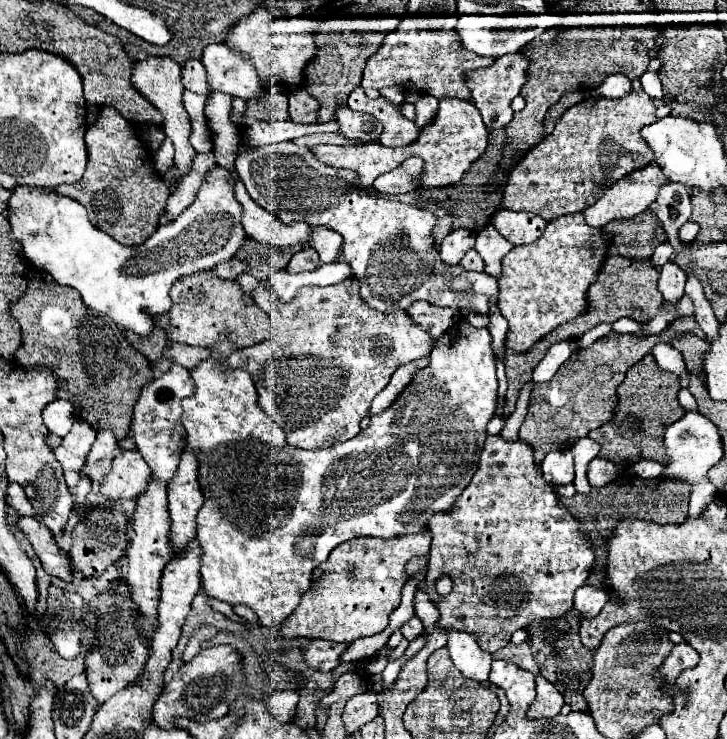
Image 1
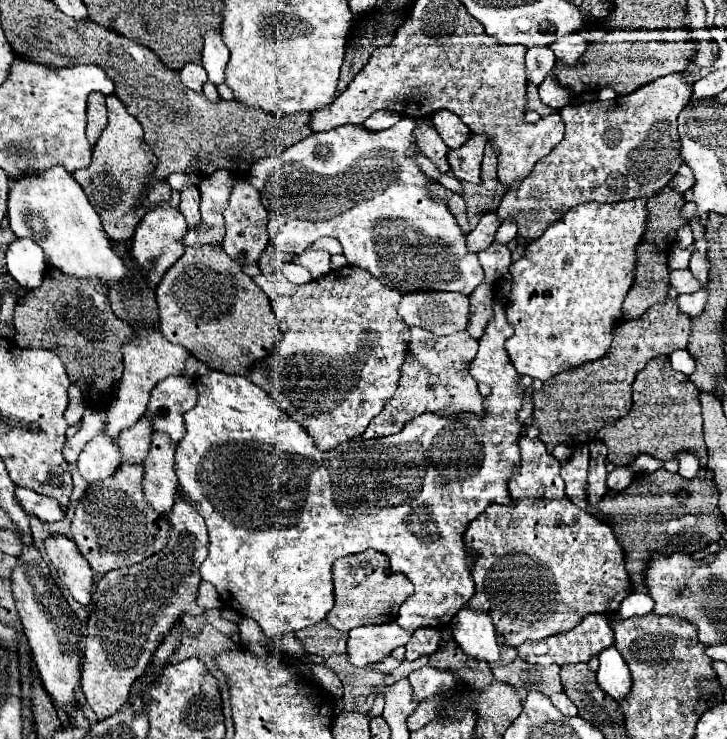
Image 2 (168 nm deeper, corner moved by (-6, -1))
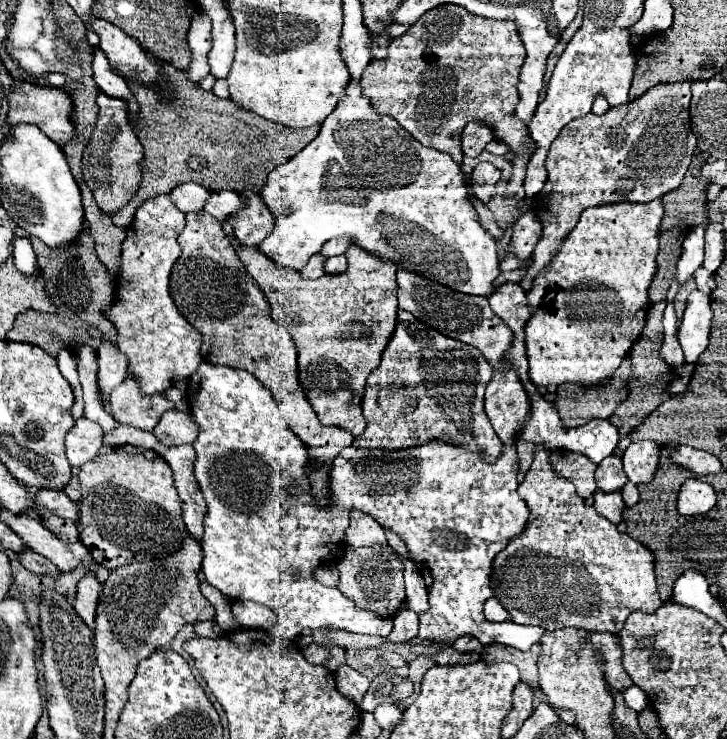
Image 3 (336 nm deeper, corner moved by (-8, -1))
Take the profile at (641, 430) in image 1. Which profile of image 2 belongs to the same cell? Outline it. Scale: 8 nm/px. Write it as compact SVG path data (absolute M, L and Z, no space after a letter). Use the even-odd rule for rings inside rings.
M660 355L652 359L634 381L634 405L626 417L600 429L598 439L608 447L610 463L626 467L634 457L646 453L662 461L676 459L678 453L690 451L698 455L700 463L706 463L706 445L700 413L700 391L682 373L674 371L670 359Z

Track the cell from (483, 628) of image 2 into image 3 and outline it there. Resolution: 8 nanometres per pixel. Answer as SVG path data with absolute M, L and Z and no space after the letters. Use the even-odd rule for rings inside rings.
M490 597L490 599L484 603L484 617L486 617L486 621L502 623L502 621L508 619L508 613L506 613L506 609L502 609L502 605L500 605L494 597Z

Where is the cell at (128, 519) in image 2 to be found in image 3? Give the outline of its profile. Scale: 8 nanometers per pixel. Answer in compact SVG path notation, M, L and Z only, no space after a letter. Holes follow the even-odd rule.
M132 445L116 447L114 453L84 463L78 479L82 485L80 541L98 565L112 571L132 561L166 557L182 547L186 525L182 525L180 499L170 465L156 451Z

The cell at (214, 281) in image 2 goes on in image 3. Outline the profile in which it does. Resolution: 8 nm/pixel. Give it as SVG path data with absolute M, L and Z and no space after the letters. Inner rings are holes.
M190 211L186 213L186 225L178 235L178 243L182 255L172 267L170 293L184 319L202 335L202 359L214 365L244 369L270 389L288 427L310 447L312 481L316 483L314 491L316 497L326 503L328 461L334 459L342 447L352 445L354 437L344 429L322 425L306 397L302 397L302 387L296 375L294 341L290 333L272 319L264 291L248 275L244 263L230 245L222 223L206 211Z

